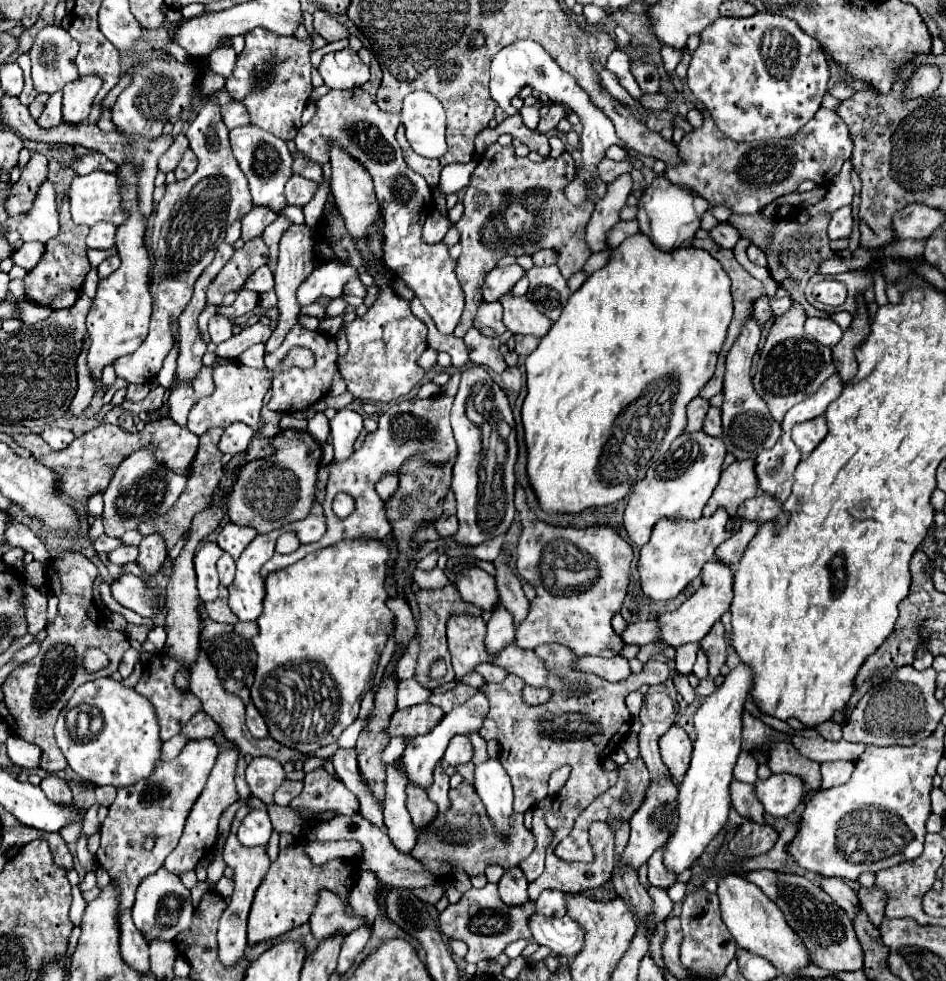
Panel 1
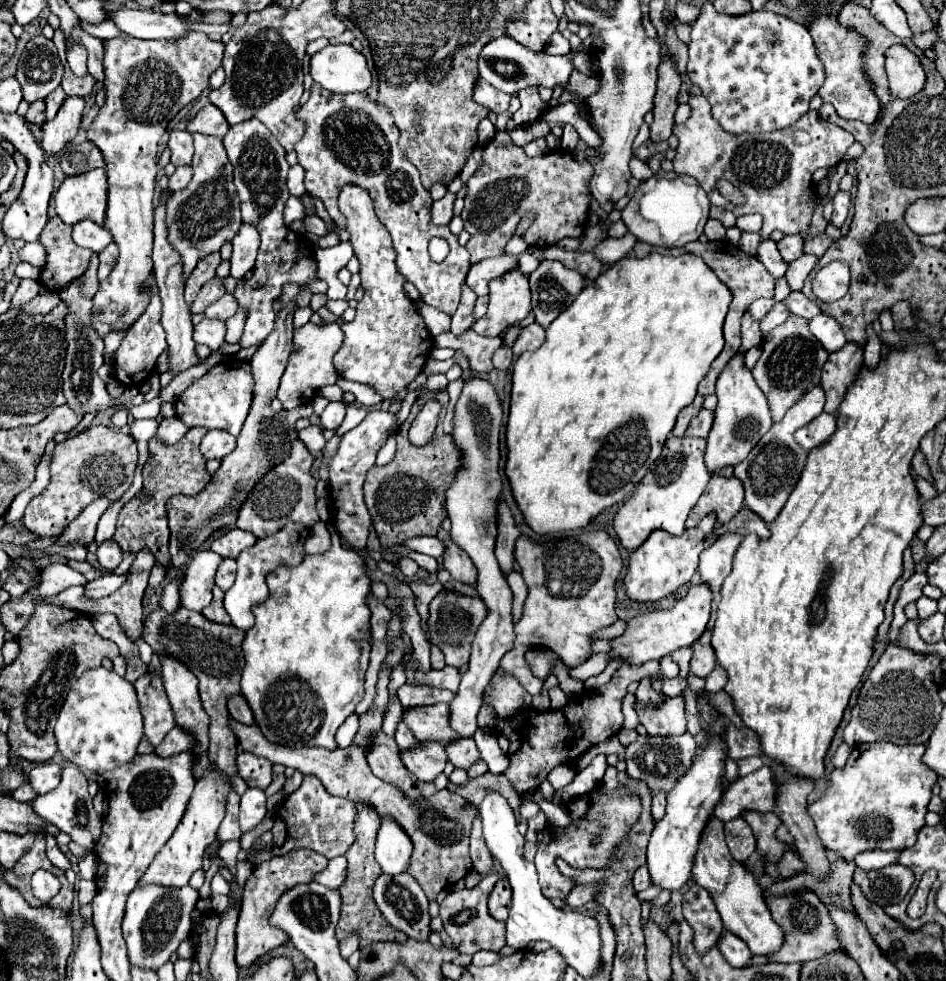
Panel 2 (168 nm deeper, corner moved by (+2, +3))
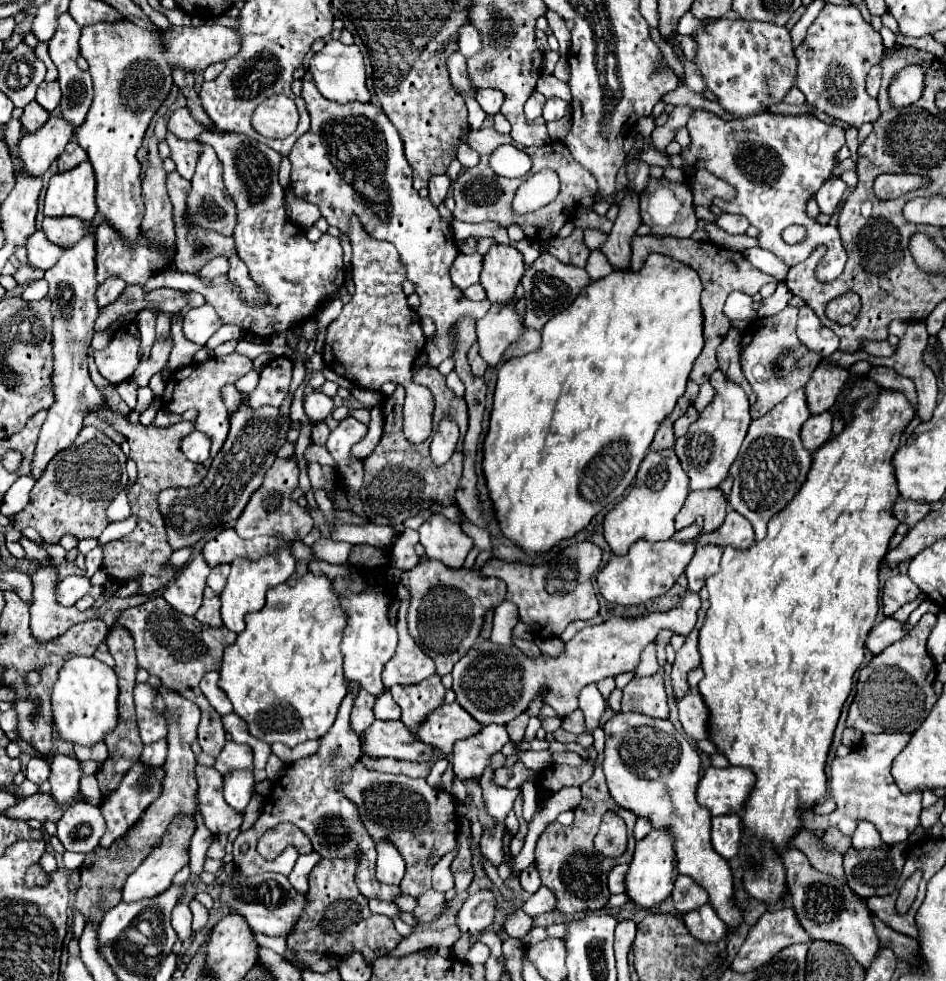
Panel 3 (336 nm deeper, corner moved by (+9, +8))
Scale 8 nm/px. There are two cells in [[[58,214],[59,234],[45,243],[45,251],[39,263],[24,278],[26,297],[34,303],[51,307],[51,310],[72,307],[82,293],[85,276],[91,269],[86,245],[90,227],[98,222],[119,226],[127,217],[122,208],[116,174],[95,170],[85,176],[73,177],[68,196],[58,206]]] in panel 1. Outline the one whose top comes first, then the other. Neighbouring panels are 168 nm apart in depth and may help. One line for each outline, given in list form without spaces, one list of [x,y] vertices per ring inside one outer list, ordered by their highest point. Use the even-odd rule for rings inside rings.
[[[99,170],[71,180],[68,203],[73,223],[89,228],[98,222],[119,226],[127,214],[121,204],[121,191],[117,176]]]
[[[67,197],[63,198],[61,205],[58,206],[58,214],[59,234],[45,243],[45,251],[39,263],[32,271],[27,272],[24,278],[26,297],[34,303],[51,307],[51,310],[72,307],[82,293],[81,287],[86,279],[85,276],[91,269],[86,245],[90,228],[73,223]]]

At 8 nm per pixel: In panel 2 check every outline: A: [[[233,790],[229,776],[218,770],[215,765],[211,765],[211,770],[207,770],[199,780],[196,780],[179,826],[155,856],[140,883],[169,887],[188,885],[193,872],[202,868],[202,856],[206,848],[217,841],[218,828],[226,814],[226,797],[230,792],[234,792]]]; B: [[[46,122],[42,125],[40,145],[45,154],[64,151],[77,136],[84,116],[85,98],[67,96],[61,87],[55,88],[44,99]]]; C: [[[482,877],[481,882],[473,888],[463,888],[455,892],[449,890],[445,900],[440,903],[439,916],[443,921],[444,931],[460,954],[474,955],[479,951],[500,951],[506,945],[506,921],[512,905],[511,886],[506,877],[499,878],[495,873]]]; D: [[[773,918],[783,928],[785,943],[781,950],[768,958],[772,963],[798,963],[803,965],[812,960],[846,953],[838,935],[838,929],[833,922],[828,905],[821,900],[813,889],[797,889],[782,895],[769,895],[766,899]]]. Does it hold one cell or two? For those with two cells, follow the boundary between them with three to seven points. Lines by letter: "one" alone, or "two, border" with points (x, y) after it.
A: one
B: two, border (67, 96), (54, 116), (46, 121)
C: two, border (501, 878), (490, 891), (487, 898), (487, 906), (488, 910), (497, 919), (505, 922)
D: one

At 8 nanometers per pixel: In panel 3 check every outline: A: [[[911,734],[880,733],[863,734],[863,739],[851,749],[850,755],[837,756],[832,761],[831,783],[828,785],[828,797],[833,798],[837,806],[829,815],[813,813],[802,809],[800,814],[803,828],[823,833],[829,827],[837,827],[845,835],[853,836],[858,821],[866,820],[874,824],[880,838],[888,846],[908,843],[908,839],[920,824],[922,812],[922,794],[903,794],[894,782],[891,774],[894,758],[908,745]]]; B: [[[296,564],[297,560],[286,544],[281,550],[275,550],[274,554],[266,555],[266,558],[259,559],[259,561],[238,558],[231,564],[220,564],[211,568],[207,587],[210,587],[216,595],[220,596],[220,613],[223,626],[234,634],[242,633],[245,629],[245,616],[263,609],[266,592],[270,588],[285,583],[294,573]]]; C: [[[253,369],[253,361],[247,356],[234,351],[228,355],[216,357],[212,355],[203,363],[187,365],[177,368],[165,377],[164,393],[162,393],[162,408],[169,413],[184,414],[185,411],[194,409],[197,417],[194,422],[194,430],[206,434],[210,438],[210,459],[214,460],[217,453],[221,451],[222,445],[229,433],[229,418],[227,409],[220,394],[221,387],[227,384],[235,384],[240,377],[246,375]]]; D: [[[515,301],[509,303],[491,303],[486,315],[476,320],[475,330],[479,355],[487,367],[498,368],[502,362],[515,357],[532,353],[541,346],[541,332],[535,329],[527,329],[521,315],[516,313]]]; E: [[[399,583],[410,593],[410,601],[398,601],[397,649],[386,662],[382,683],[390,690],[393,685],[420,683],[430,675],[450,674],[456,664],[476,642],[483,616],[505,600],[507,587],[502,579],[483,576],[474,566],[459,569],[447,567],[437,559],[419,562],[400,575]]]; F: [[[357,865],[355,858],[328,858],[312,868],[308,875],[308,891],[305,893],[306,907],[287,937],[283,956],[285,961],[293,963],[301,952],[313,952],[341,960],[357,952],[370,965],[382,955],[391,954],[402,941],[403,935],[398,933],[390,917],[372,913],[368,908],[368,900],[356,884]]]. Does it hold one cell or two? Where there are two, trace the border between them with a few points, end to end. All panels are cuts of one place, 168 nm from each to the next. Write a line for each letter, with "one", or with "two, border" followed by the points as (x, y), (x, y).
A: one
B: two, border (231, 564), (222, 592), (218, 595)
C: one
D: two, border (525, 328), (518, 340), (501, 355), (502, 361)
E: two, border (409, 602), (406, 612), (407, 631), (434, 663), (435, 673)
F: one

